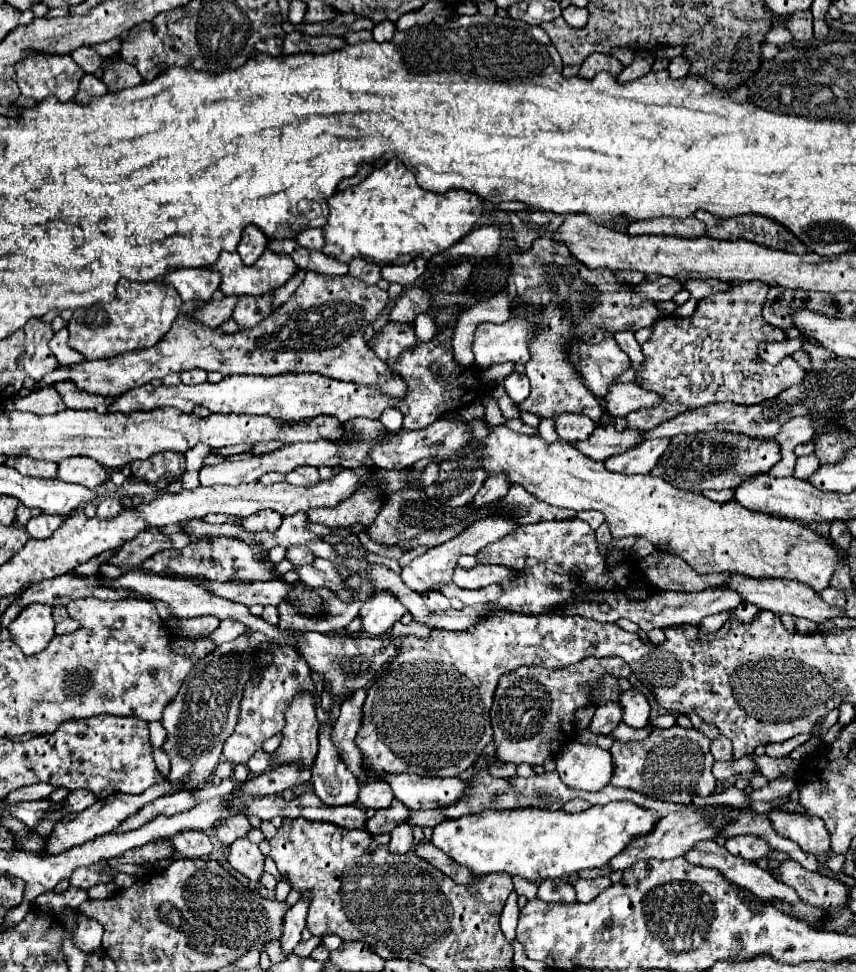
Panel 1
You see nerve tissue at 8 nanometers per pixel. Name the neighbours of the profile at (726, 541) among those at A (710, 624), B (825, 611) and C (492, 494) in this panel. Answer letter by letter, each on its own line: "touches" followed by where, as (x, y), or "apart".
A: apart
B: touches (777, 577)
C: touches (502, 473)

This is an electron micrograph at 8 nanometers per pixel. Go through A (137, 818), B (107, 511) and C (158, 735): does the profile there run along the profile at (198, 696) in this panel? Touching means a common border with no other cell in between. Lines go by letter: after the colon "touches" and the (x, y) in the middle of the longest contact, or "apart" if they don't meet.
A: touches (185, 790)
B: apart
C: touches (165, 733)

